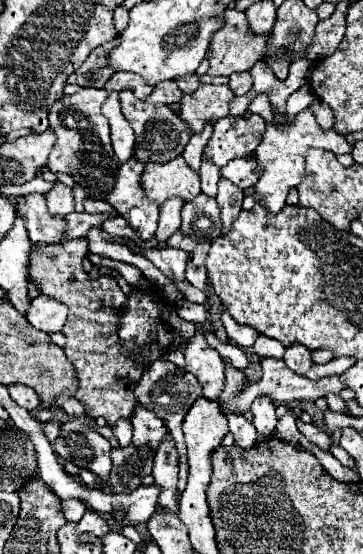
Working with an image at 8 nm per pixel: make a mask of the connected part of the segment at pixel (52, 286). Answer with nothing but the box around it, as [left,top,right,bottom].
[28,238,144,426]

